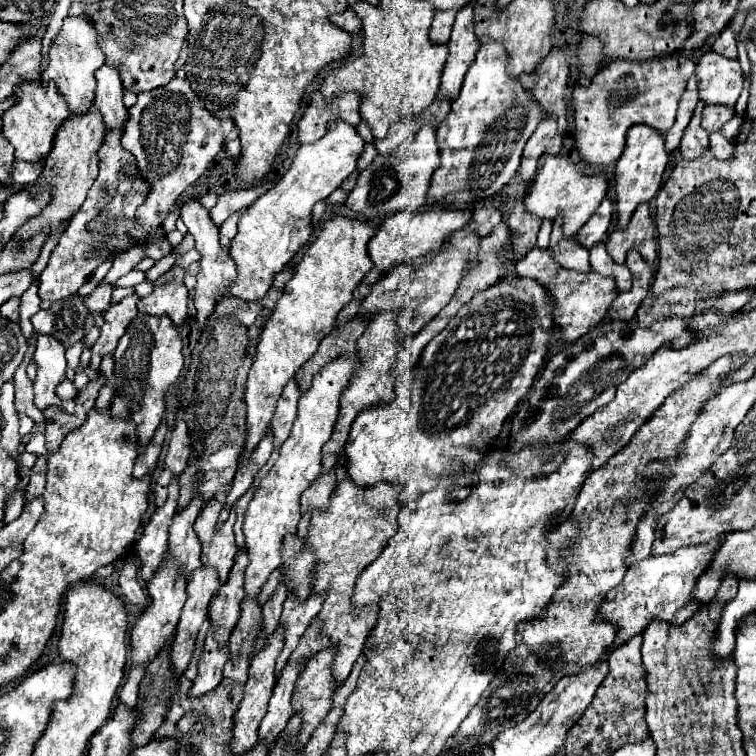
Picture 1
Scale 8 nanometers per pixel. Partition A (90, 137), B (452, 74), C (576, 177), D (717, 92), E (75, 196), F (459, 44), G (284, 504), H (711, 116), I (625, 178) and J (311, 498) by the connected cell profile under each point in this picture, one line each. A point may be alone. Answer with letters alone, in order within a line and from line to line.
A E
B F
C
D
G
H
I
J

